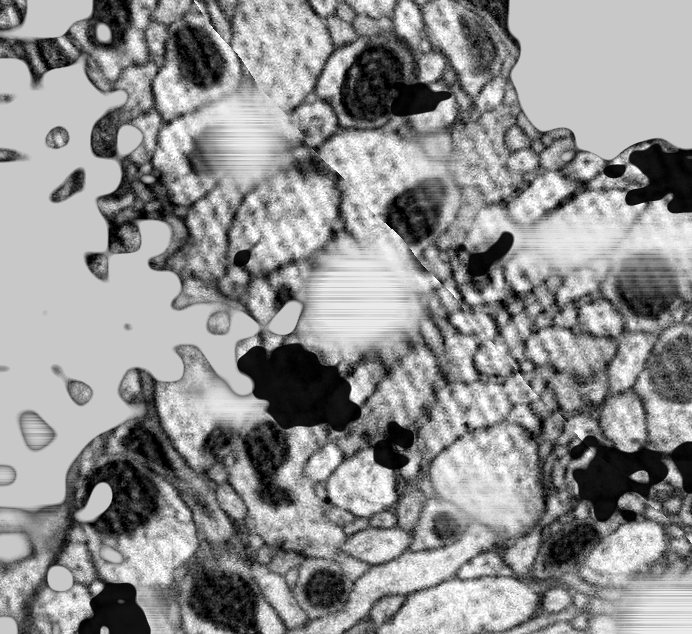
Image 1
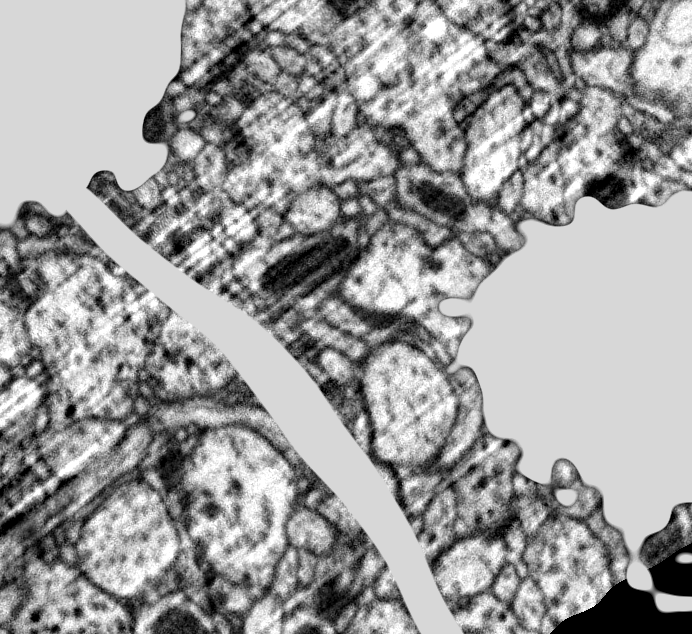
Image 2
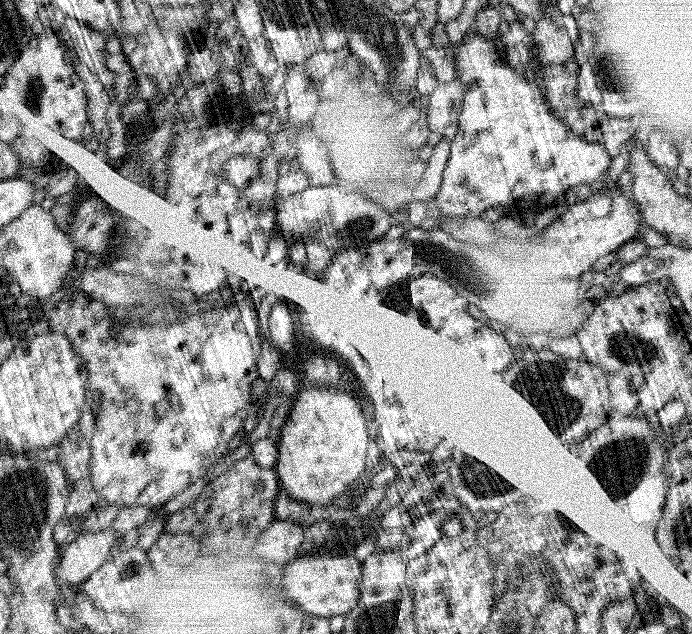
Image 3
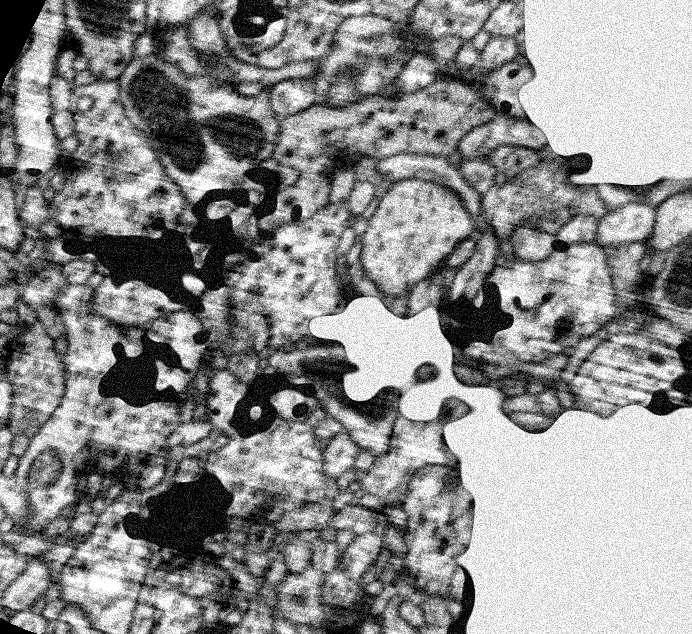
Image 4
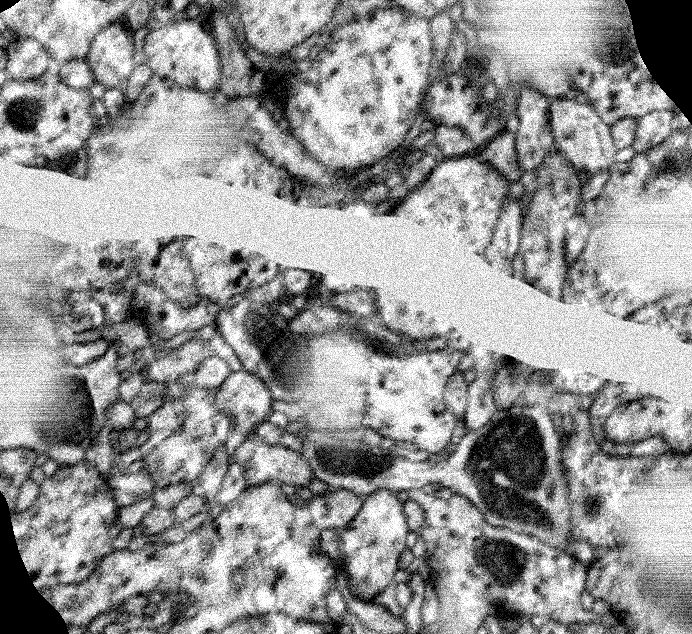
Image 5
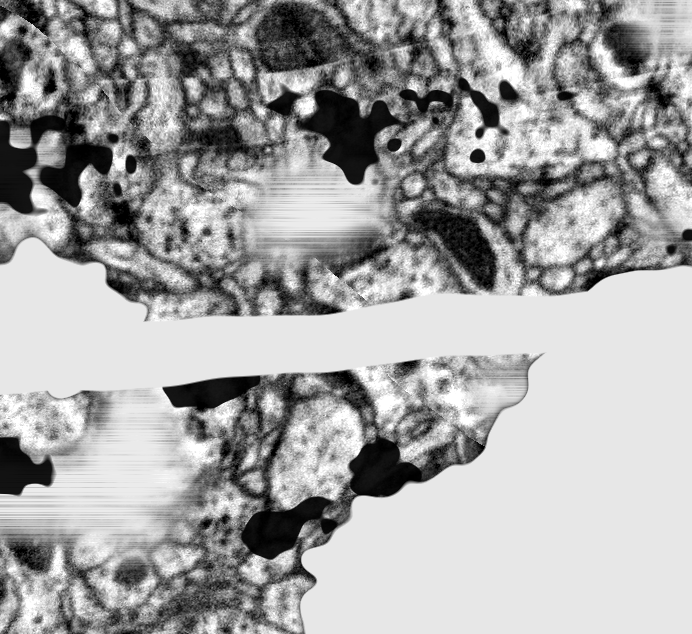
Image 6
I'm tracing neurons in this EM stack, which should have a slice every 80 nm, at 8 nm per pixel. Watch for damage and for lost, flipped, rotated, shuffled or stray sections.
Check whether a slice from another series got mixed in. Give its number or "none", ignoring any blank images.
1

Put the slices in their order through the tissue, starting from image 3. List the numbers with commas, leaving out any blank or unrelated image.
3, 6, 5, 2, 4

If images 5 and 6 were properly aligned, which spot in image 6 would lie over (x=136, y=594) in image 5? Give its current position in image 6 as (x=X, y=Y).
(x=486, y=10)

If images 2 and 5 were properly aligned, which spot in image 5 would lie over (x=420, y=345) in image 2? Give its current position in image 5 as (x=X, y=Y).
(x=406, y=342)

